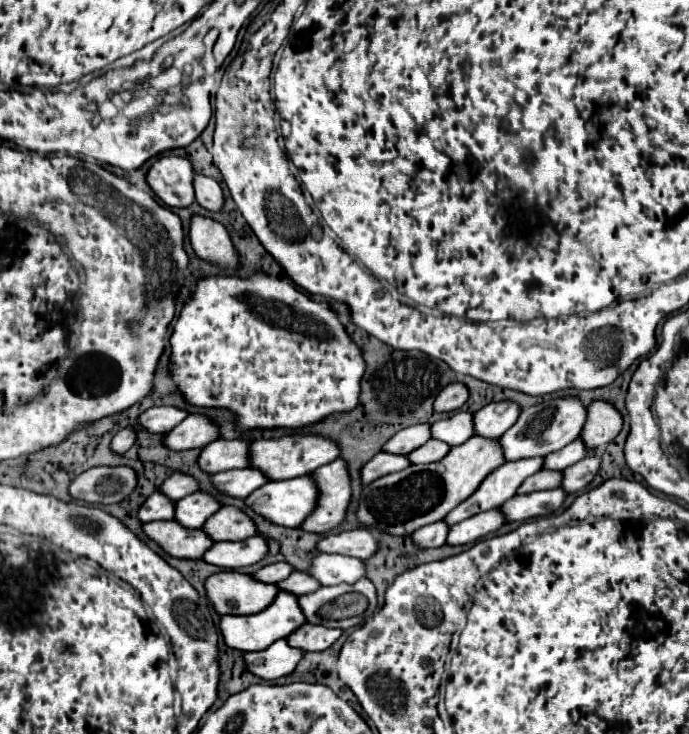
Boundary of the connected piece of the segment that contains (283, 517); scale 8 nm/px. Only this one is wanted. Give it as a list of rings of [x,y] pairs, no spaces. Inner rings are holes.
[[[304,475],[258,487],[246,497],[246,505],[274,525],[298,527],[298,523],[302,523],[302,519],[314,509],[316,497],[314,479]]]

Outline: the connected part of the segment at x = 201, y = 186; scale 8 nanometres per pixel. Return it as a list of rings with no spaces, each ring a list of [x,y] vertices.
[[[194,175],[194,193],[196,193],[196,201],[208,209],[208,211],[220,211],[224,205],[224,197],[222,197],[222,189],[220,185],[206,177],[206,175]]]

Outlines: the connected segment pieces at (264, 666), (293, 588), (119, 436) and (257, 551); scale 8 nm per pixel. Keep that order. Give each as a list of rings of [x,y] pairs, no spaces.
[[[280,639],[278,643],[272,643],[264,651],[244,653],[242,659],[244,659],[248,673],[252,673],[264,681],[272,681],[272,679],[278,679],[278,677],[294,671],[294,667],[298,665],[298,659],[302,655],[304,655],[304,651],[292,649],[286,643],[286,639]]]
[[[294,571],[278,583],[280,591],[288,591],[292,595],[306,595],[310,591],[316,591],[318,587],[320,583],[314,583],[314,579],[310,579],[310,575],[306,575],[304,571]]]
[[[132,427],[128,429],[122,429],[114,435],[114,439],[110,441],[110,451],[116,453],[116,455],[124,455],[136,441],[136,431]]]
[[[254,535],[250,539],[238,541],[238,543],[214,543],[204,555],[202,561],[216,565],[220,569],[240,569],[258,563],[268,553],[266,539],[260,535]]]

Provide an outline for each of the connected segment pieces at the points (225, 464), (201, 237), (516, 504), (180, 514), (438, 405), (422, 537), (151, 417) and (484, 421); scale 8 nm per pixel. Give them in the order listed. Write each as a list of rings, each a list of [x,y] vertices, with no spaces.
[[[216,439],[214,443],[208,443],[198,455],[198,467],[210,475],[230,469],[244,469],[246,447],[248,441],[244,439],[232,439],[232,441]]]
[[[192,215],[188,239],[198,257],[214,261],[224,269],[238,267],[238,251],[234,249],[228,231],[224,229],[222,223],[210,217]]]
[[[560,487],[550,491],[536,491],[530,495],[514,495],[500,505],[500,513],[506,523],[546,517],[546,515],[552,515],[564,503],[564,499],[566,499],[566,493]]]
[[[196,491],[192,495],[186,495],[174,505],[174,521],[186,529],[198,529],[202,527],[204,519],[218,511],[218,507],[220,503],[212,495]]]
[[[452,383],[438,393],[434,401],[434,411],[450,413],[450,411],[460,409],[466,401],[468,401],[468,389],[462,383]]]
[[[438,521],[438,523],[432,523],[432,525],[426,525],[418,531],[414,531],[412,535],[412,541],[416,547],[422,547],[422,549],[436,549],[436,547],[442,547],[446,543],[446,535],[448,535],[448,527],[444,521]]]
[[[150,407],[138,417],[138,427],[148,433],[166,433],[186,419],[186,411],[176,407]]]
[[[490,403],[482,407],[480,411],[474,413],[472,423],[474,423],[474,435],[484,437],[484,439],[498,439],[502,431],[510,429],[514,425],[514,419],[518,419],[520,407],[516,403]]]

